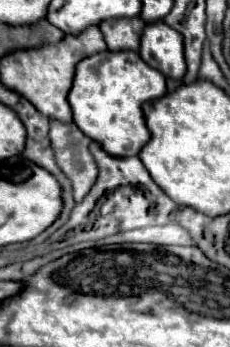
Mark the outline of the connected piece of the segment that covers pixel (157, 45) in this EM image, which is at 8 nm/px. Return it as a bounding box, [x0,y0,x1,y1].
[138,23,186,81]

